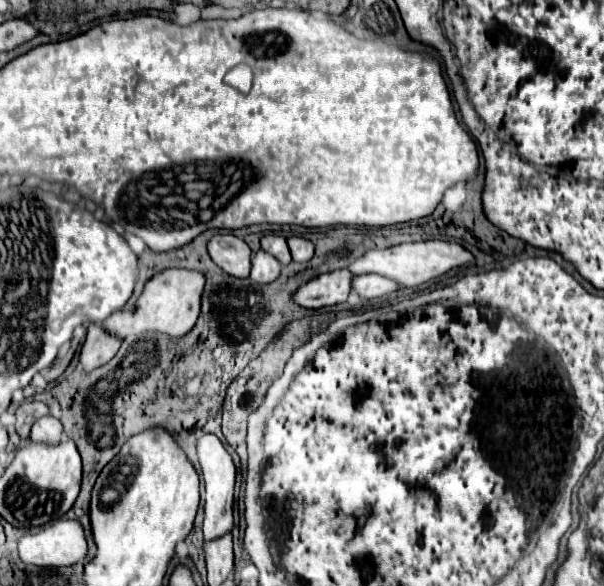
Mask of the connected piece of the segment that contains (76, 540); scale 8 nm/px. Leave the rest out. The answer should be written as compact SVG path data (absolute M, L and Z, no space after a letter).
M61 519L19 539L19 557L39 567L75 565L87 557L87 539L79 521Z

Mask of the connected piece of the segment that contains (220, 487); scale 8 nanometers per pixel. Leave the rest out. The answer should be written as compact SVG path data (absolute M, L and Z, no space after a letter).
M203 435L197 441L197 455L203 471L203 479L207 485L205 497L205 521L203 521L203 535L207 541L215 541L233 529L233 495L235 495L235 463L223 443L215 435Z

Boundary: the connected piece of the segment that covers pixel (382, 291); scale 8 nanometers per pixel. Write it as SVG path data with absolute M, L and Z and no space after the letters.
M369 273L369 275L357 275L353 279L353 291L357 291L361 297L365 299L375 299L375 297L383 297L383 295L389 295L389 293L395 293L399 291L399 283L395 283L393 279L387 279L383 275L375 275L375 273Z

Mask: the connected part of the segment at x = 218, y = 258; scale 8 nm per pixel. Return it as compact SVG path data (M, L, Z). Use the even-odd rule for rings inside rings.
M215 235L209 245L211 259L233 277L249 277L251 271L251 249L235 235Z

